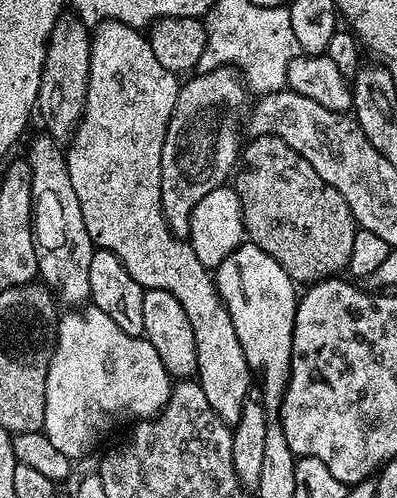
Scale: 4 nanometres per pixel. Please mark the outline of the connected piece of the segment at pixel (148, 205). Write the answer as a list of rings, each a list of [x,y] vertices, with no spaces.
[[[108,19],[97,24],[93,28],[90,41],[88,97],[84,105],[84,113],[78,123],[78,128],[74,131],[74,136],[68,140],[68,146],[65,148],[64,154],[68,165],[68,177],[72,177],[72,189],[76,189],[76,198],[80,200],[80,213],[84,213],[84,225],[88,229],[88,237],[92,237],[95,248],[116,253],[116,257],[120,257],[124,269],[128,269],[128,273],[132,273],[132,277],[143,289],[148,291],[164,289],[168,293],[172,293],[172,297],[176,297],[176,301],[180,301],[180,305],[184,305],[184,313],[188,313],[188,323],[192,325],[192,331],[196,337],[196,365],[198,366],[196,382],[204,389],[204,397],[208,397],[208,405],[212,405],[212,409],[216,409],[218,416],[227,425],[233,425],[240,421],[240,409],[244,409],[244,401],[251,398],[250,377],[252,379],[252,370],[248,361],[245,360],[244,350],[240,347],[239,338],[236,337],[232,318],[229,317],[228,309],[217,291],[215,276],[212,274],[211,268],[200,265],[196,253],[192,253],[189,242],[176,238],[172,233],[172,229],[168,229],[168,225],[164,221],[164,209],[160,201],[160,157],[164,149],[164,137],[168,133],[168,121],[172,117],[172,109],[176,109],[179,86],[179,76],[175,72],[164,69],[164,65],[160,65],[156,53],[152,53],[149,38],[139,28],[129,27],[127,23],[121,23],[115,19]]]

